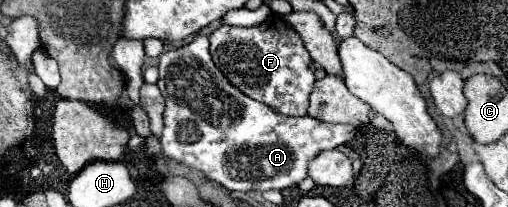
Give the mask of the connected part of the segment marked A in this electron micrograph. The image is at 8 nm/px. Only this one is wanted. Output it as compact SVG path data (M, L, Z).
M198 33L194 41L184 47L170 49L160 55L160 79L158 87L166 97L166 117L164 133L160 137L162 155L170 157L182 165L202 171L208 179L224 185L228 191L282 191L286 187L298 185L308 177L308 163L326 149L336 149L338 145L354 137L352 125L332 125L316 117L286 117L274 107L254 101L236 89L224 73L214 65L208 51L208 35Z

